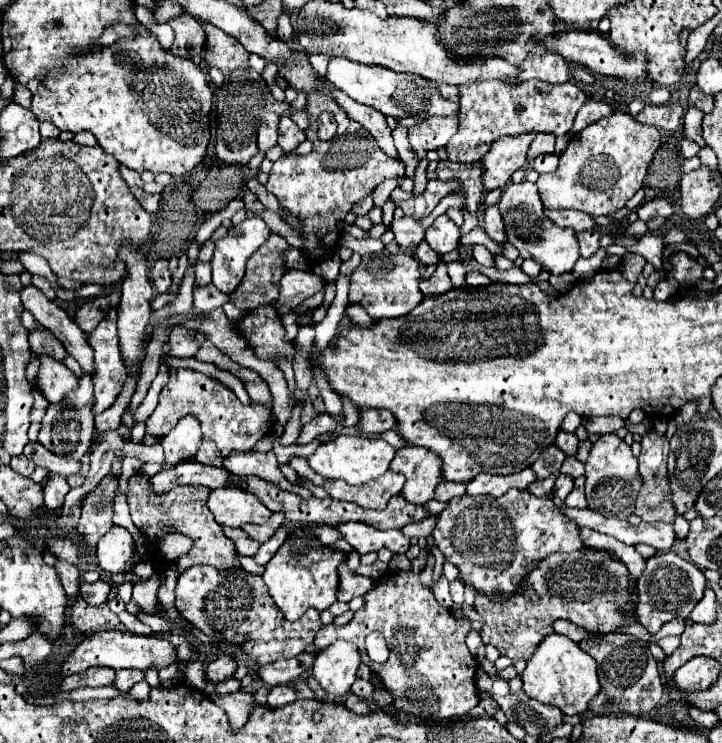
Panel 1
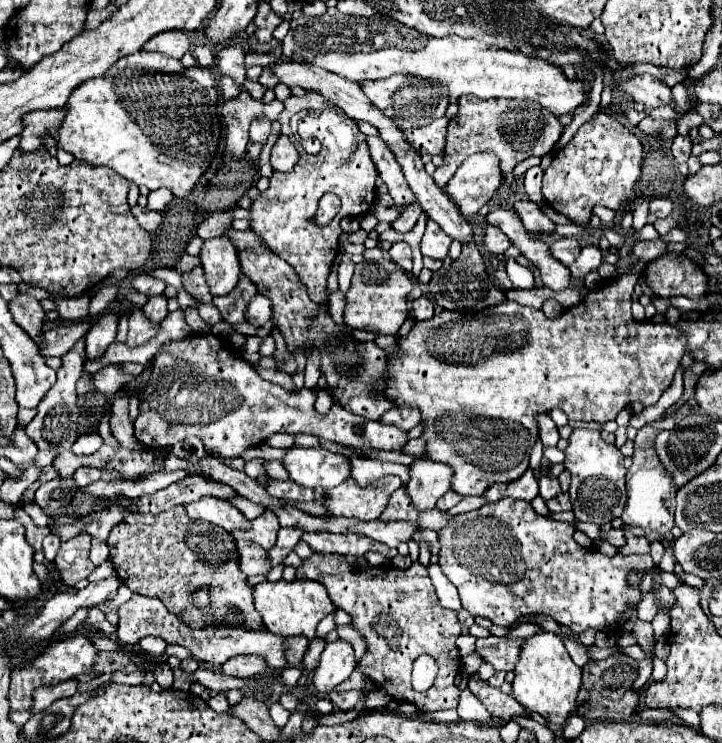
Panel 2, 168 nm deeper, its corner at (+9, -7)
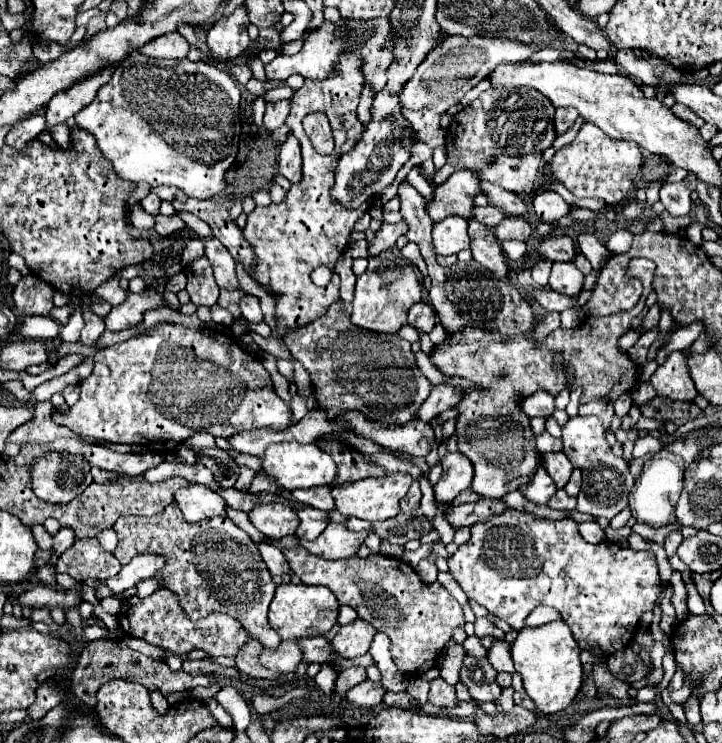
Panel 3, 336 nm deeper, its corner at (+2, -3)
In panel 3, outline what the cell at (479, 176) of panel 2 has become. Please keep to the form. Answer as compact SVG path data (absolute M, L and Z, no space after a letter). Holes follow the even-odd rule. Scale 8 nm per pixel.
M456 171L448 183L436 185L434 195L426 201L426 211L432 223L442 221L446 215L462 215L468 219L468 211L474 207L474 195L480 193L480 179L472 171Z

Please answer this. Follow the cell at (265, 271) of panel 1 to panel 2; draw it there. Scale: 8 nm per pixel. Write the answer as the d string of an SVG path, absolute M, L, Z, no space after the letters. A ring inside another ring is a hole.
M245 275L239 277L239 283L237 287L229 293L229 295L223 295L223 297L213 297L213 305L219 309L221 317L231 323L231 325L237 325L237 323L247 323L247 305L249 301L257 295L257 287L251 279L247 279Z

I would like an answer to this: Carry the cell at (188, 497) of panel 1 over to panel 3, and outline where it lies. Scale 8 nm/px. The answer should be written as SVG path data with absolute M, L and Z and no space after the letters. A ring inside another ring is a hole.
M173 502L152 517L130 515L118 519L112 529L118 535L114 557L122 565L128 565L128 561L140 553L158 553L168 559L158 579L180 597L180 605L192 621L214 611L230 613L230 617L240 621L248 635L258 639L266 649L276 649L280 645L280 637L268 627L266 619L268 605L276 591L272 575L250 535L236 527L228 517L188 523Z

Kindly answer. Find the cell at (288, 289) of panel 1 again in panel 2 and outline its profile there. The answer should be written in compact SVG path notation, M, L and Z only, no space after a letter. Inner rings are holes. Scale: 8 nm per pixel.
M257 293L249 303L249 323L259 327L259 325L269 323L271 317L273 317L273 307L269 303L269 297Z

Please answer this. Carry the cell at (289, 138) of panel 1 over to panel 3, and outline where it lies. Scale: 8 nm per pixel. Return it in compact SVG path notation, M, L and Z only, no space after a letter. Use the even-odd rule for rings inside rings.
M294 135L286 139L278 155L278 173L284 175L290 183L298 183L302 179L302 157L300 157L300 143Z

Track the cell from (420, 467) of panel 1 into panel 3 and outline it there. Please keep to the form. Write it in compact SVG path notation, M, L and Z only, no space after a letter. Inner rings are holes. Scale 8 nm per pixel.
M460 451L448 453L444 457L442 467L444 467L444 473L438 485L434 485L434 493L436 493L436 501L448 503L448 501L454 501L458 493L470 489L474 467L472 467L472 461Z

